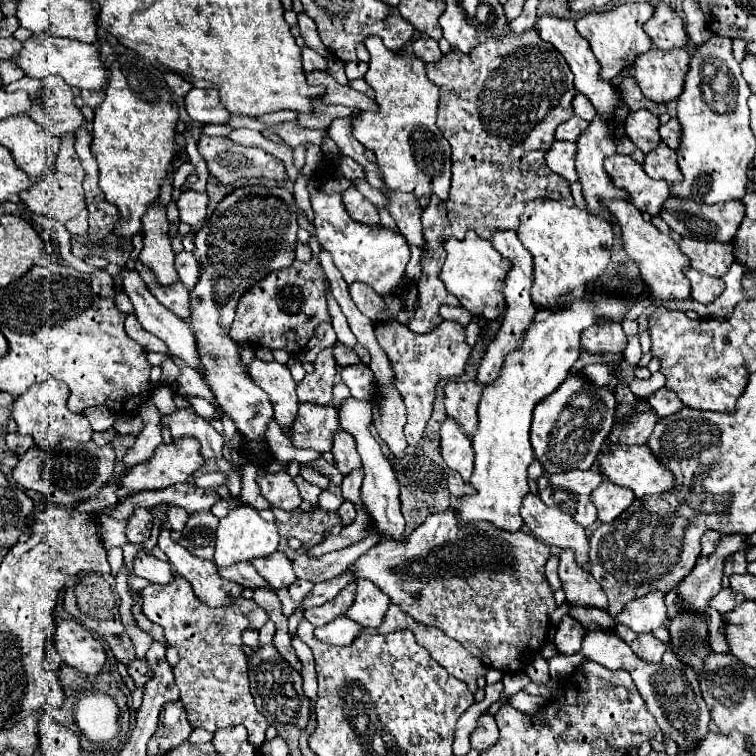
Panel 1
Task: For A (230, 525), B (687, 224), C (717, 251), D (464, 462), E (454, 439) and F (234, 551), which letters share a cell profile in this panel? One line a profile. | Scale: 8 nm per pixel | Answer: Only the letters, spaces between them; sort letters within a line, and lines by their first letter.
A F
B
C
D E

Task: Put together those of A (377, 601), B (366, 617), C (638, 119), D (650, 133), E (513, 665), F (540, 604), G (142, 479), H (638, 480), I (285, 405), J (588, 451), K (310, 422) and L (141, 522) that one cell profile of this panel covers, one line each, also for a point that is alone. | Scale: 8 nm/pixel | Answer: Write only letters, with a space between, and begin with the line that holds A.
A B
C D
E F
G
H
I
J
K
L

